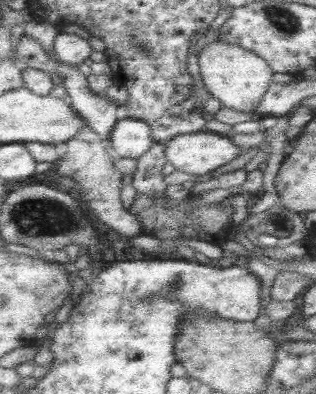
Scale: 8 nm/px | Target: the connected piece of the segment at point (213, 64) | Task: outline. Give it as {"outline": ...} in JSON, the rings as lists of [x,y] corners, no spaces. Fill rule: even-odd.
{"outline":[[[218,38],[208,41],[197,57],[202,81],[210,96],[218,100],[222,108],[256,113],[256,108],[262,102],[262,96],[266,94],[275,74],[267,61],[248,49],[242,49]]]}

